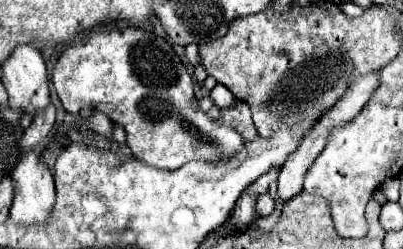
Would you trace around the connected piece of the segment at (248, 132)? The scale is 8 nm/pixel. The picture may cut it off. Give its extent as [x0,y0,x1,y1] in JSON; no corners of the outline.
[219,103,257,141]

